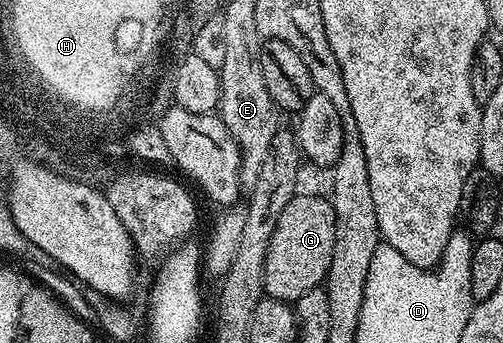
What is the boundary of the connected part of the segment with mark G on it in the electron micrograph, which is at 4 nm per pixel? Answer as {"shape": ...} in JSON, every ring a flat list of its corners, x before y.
{"shape":[[296,193,295,197,289,200,289,204,285,204,285,212,281,212,281,220,277,220,273,240,269,240,269,252,265,256,263,269,263,288,266,297,294,304,301,296,305,296,305,292,322,287,329,264,333,260,334,239,335,213,330,201,326,197,318,198,315,194]]}

